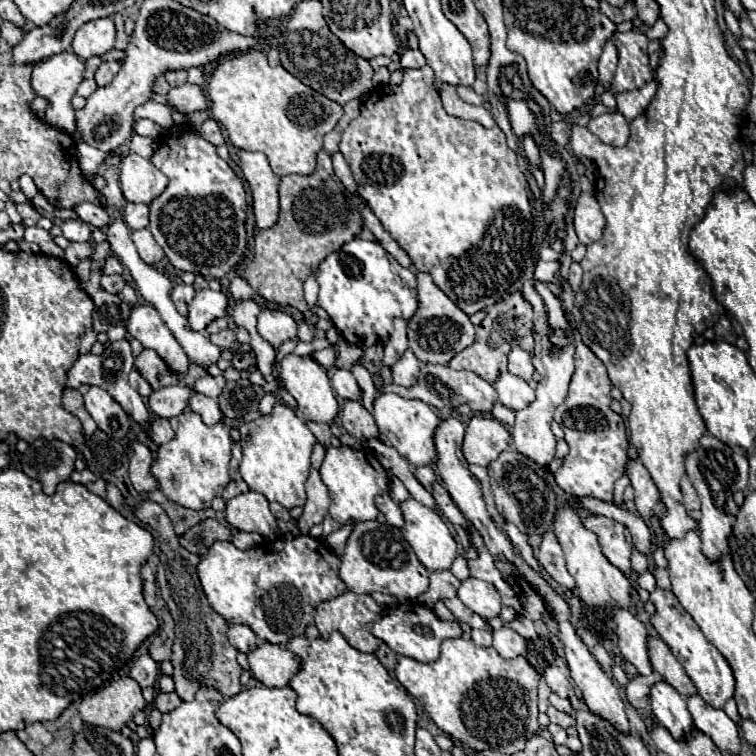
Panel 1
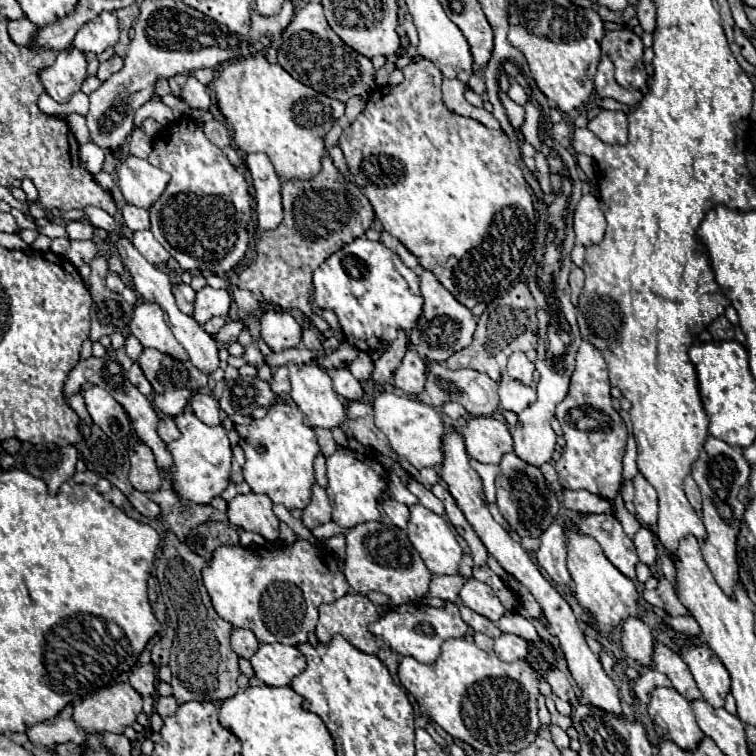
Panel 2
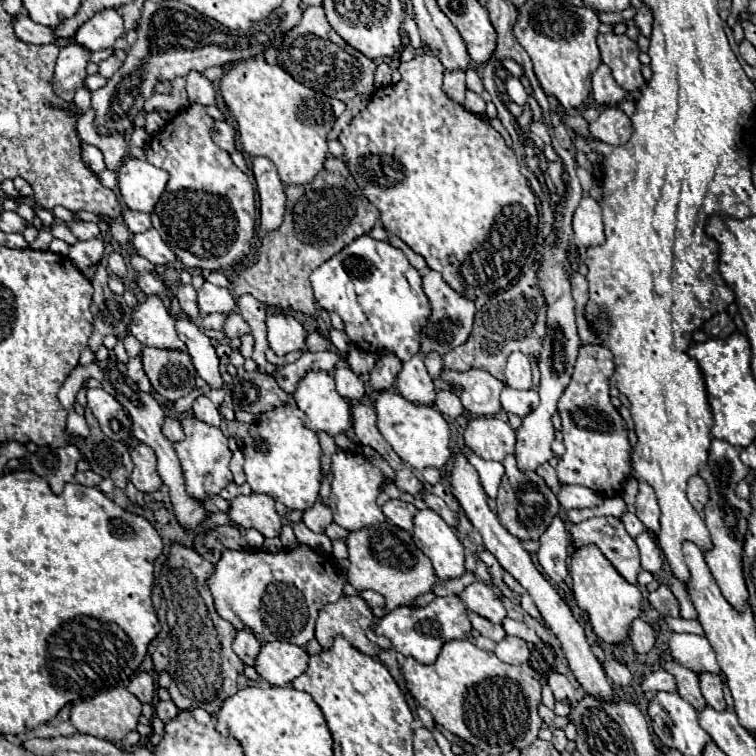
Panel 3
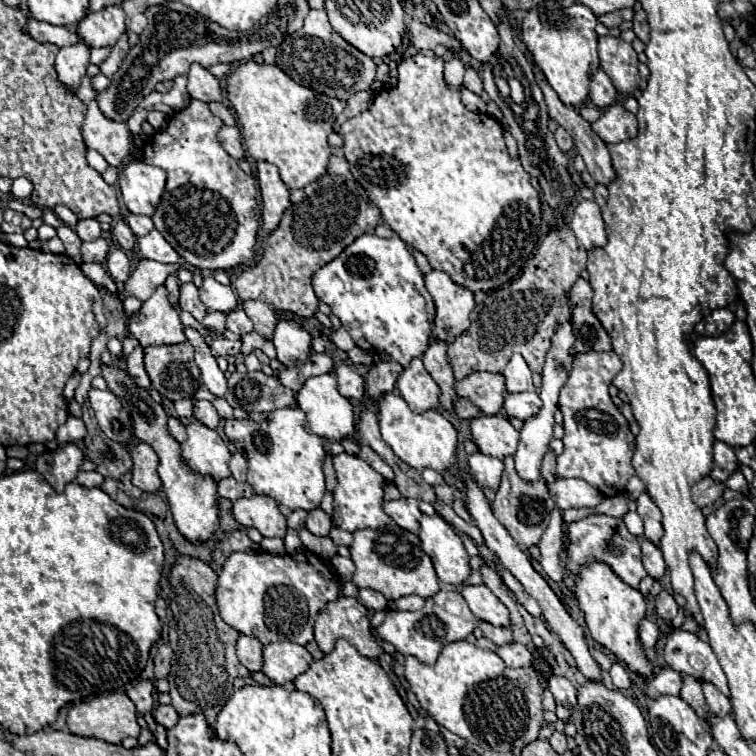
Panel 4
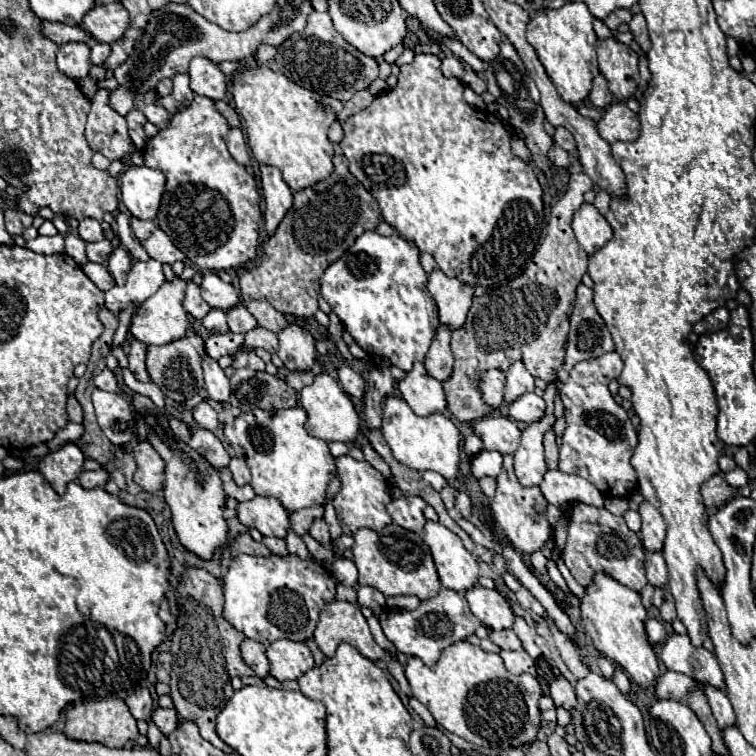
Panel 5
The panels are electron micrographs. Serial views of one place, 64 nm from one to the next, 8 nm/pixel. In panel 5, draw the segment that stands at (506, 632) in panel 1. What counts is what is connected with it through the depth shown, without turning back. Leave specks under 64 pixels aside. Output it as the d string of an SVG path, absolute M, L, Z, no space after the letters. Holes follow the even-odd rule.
M502 650L500 658L504 660L504 666L514 674L534 672L534 660L526 650Z

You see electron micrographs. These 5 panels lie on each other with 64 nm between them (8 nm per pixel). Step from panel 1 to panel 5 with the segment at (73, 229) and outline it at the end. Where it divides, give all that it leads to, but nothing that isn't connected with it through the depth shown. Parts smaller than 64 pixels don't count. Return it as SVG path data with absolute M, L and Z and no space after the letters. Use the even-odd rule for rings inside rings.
M84 218L84 220L80 222L80 226L78 226L78 234L80 234L80 238L82 238L84 242L98 242L98 240L104 238L100 222L94 220L94 218Z

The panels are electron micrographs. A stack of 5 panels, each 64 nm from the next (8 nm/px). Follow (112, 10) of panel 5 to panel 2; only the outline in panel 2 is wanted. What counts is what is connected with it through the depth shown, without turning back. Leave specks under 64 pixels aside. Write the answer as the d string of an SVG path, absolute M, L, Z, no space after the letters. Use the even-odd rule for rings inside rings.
M102 12L98 18L86 22L78 30L72 46L82 54L102 54L116 42L118 42L118 18L110 12Z

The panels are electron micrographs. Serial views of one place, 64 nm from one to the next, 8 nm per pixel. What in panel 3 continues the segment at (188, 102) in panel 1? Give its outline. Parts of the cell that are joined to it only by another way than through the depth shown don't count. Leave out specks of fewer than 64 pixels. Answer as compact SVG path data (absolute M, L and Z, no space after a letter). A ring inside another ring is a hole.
M190 72L186 76L186 92L190 104L198 102L202 106L210 106L216 102L216 90L210 80L206 80L200 72Z

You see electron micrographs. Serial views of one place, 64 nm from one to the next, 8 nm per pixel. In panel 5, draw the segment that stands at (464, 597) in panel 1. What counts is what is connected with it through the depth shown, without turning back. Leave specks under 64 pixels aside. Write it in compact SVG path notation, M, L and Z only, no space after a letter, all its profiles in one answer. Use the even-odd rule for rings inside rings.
M476 586L476 588L468 590L464 596L466 596L468 604L470 604L472 614L486 628L502 630L502 628L510 628L514 624L512 608L508 606L508 602L496 590Z

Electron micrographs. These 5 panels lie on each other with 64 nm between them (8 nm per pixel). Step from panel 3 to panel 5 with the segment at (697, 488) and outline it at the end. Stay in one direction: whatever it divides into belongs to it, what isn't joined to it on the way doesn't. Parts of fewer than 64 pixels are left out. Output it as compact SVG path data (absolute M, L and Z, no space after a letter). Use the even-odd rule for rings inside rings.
M712 476L710 480L706 480L700 488L700 494L702 494L702 502L704 506L714 506L714 504L724 504L730 500L730 496L734 498L736 496L736 488L728 486L724 482L724 478L720 476Z

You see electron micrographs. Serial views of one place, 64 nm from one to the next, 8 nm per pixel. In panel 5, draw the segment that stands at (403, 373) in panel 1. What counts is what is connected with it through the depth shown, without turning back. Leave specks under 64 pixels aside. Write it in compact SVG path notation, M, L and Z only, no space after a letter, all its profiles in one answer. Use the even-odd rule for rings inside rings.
M416 362L414 368L406 372L404 380L398 382L398 390L418 416L428 416L432 412L446 410L446 396L442 384L426 372L422 362Z

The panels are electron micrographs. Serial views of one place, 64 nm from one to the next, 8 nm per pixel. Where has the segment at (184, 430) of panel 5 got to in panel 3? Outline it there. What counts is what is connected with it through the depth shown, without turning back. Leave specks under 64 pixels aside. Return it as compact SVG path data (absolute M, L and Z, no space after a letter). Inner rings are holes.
M168 416L164 420L164 426L162 426L162 434L170 440L170 442L178 442L178 440L184 440L184 432L180 428L180 422L174 418L174 416Z

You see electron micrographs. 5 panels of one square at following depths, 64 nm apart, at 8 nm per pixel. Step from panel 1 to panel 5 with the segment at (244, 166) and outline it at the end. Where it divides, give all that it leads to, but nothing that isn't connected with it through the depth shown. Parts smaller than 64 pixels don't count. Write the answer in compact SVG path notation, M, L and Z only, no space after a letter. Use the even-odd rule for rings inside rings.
M260 166L260 182L262 182L262 196L264 196L264 226L268 234L274 234L280 220L284 218L286 210L292 206L292 190L282 180L282 174L274 166Z

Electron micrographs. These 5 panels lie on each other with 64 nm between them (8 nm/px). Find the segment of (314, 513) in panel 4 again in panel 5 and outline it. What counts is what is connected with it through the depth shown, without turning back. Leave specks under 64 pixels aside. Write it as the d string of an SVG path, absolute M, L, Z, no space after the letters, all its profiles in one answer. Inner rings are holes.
M316 518L310 526L310 536L320 540L320 544L328 544L332 538L330 538L330 532L328 532L328 524L324 522L324 518Z

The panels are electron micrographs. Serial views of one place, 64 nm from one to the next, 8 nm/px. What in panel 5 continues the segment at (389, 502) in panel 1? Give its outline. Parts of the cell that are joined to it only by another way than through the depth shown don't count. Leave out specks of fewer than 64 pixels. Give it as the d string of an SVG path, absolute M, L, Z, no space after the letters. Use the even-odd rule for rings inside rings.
M402 496L402 498L392 500L388 504L388 514L392 516L392 520L398 526L402 526L406 530L412 530L416 534L422 534L424 522L426 522L426 518L422 514L424 506L426 506L426 502L422 498L404 498Z

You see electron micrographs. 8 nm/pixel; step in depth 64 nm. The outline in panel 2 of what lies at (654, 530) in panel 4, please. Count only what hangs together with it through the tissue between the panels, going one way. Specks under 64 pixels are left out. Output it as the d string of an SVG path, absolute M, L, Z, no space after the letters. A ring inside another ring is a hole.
M640 472L634 476L632 482L634 482L634 488L636 488L636 496L634 496L636 518L644 526L654 526L656 518L658 518L658 496L656 496L656 490Z

